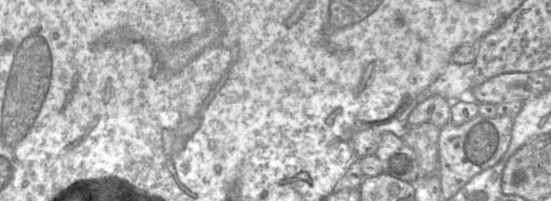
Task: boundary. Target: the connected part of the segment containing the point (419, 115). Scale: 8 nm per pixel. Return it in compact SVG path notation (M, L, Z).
M433 95L415 108L407 120L407 126L431 123L442 129L450 121L451 102L440 95Z

